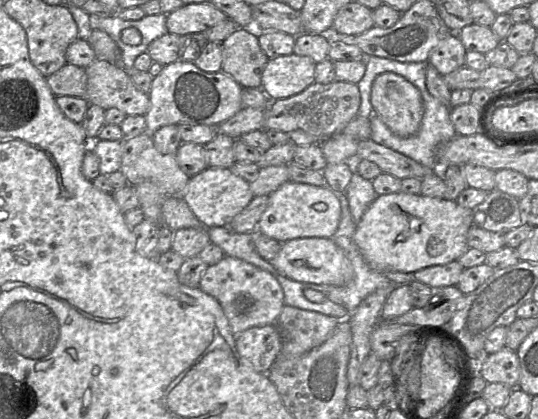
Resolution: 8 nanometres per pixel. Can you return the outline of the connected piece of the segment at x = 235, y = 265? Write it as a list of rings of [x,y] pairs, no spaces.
[[[227,255],[217,264],[207,267],[198,287],[219,302],[235,335],[252,327],[274,325],[284,307],[283,289],[272,274],[244,260]]]

